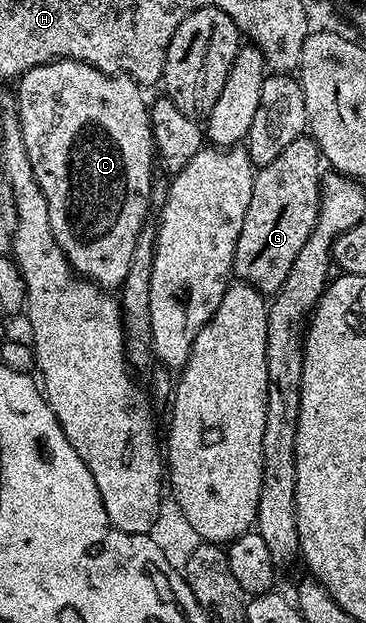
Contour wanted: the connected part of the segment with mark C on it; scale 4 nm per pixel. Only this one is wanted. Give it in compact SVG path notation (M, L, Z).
M62 57L59 61L50 61L41 67L33 67L18 78L17 85L19 85L17 100L21 135L25 139L25 151L33 167L33 175L45 195L45 203L49 211L49 227L63 254L67 256L67 261L79 276L94 281L96 285L108 291L118 290L123 284L125 275L129 275L129 262L133 259L133 247L137 247L139 232L149 221L147 208L151 205L151 164L156 164L157 154L155 140L151 138L151 111L148 98L143 98L144 90L132 77L103 73L89 63L74 61L68 57Z

